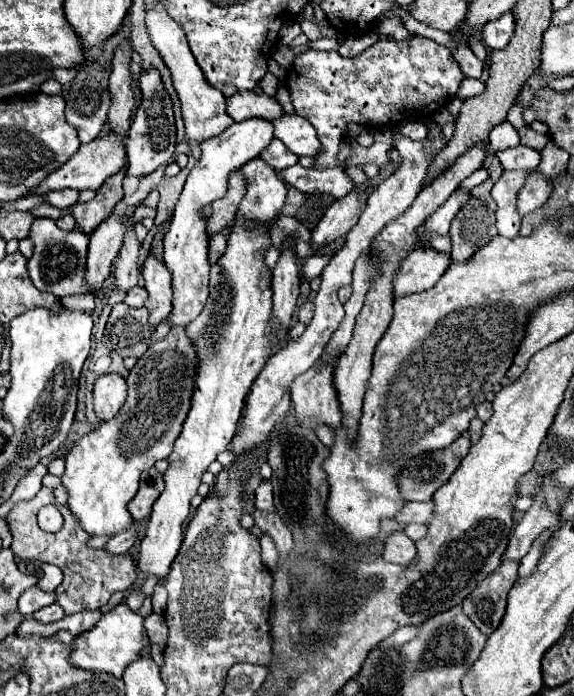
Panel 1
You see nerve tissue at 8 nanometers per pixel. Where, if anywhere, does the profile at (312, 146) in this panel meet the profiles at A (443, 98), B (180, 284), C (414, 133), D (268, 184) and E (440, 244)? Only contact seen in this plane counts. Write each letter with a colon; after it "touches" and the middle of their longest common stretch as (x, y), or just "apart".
A: touches (314, 130)
B: touches (273, 129)
C: apart
D: apart
E: apart

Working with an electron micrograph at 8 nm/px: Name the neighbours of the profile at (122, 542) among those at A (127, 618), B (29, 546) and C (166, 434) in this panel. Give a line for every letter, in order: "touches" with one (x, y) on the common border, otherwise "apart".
A: apart
B: touches (114, 553)
C: touches (122, 530)

